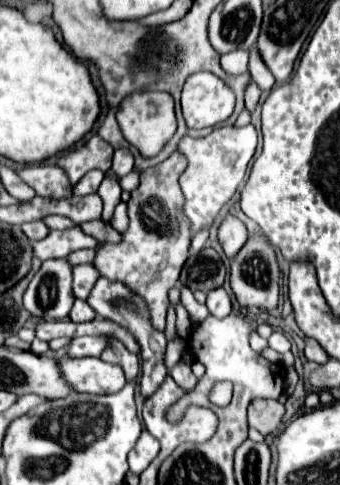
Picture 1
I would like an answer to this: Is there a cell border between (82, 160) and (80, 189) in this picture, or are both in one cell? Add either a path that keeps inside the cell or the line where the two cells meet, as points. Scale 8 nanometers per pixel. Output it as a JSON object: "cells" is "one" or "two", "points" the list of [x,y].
{"cells":"two","points":[[74,187],[89,170],[99,169],[106,173]]}

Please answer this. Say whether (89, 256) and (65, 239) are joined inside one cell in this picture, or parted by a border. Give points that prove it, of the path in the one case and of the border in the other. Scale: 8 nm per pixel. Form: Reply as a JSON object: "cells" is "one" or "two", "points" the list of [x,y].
{"cells":"two","points":[[68,257],[69,254],[72,254],[77,250],[97,247]]}

